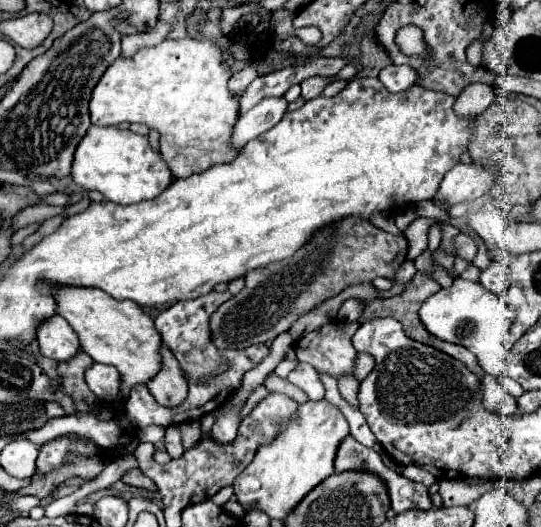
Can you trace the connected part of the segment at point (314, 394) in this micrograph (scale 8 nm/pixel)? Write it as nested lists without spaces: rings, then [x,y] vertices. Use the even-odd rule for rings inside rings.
[[[298,363],[296,369],[288,375],[288,381],[294,383],[296,387],[300,387],[312,401],[318,401],[324,397],[324,385],[320,381],[318,371],[312,365]]]

